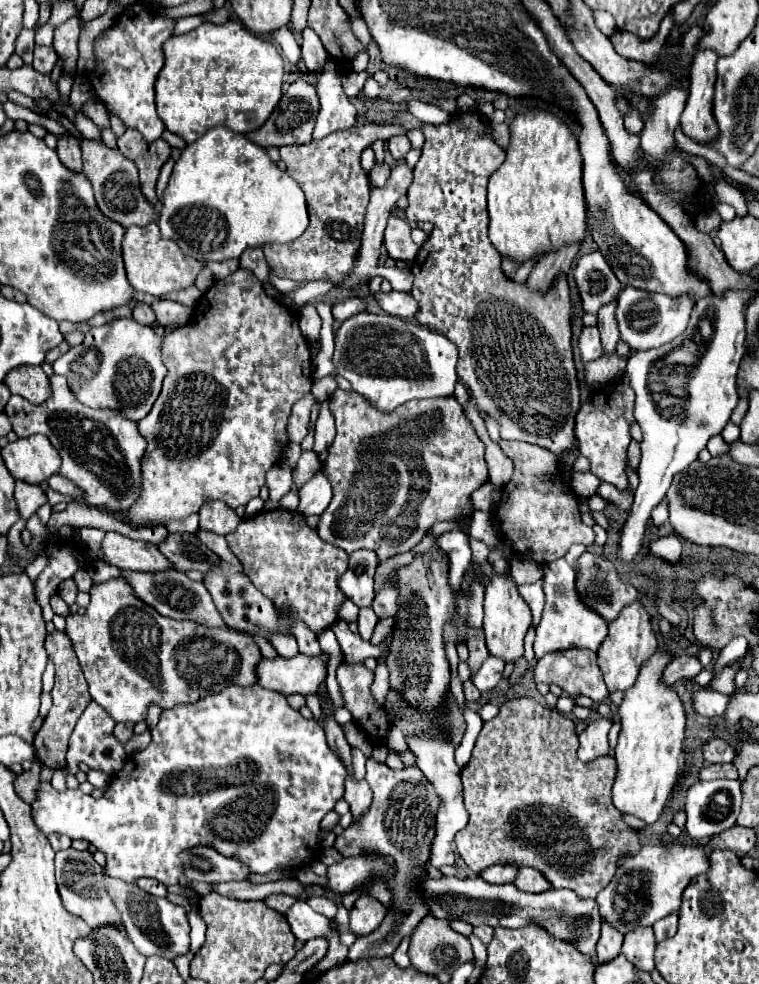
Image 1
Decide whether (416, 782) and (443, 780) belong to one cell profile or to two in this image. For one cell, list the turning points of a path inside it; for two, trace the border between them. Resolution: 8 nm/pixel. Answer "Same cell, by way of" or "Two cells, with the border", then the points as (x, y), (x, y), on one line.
Two cells, with the border (417, 766), (434, 785), (438, 796), (441, 798), (441, 806), (436, 814), (436, 839), (435, 842), (432, 842), (431, 861), (429, 861)

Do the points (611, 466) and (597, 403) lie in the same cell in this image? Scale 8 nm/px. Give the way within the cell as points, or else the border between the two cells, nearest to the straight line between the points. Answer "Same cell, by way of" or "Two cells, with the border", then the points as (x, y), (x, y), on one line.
Same cell, by way of (612, 441), (604, 435)

